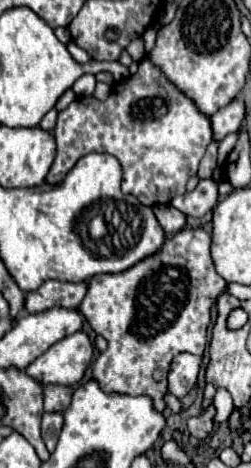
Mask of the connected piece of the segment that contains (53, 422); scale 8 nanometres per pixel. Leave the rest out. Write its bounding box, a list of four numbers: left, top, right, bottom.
[42,412,64,452]

